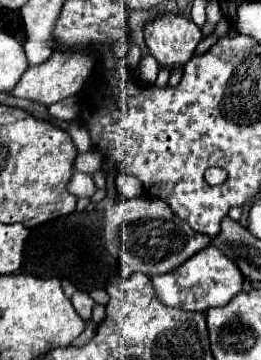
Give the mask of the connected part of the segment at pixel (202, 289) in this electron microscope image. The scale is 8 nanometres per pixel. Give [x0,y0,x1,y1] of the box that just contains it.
[150,245,244,311]

